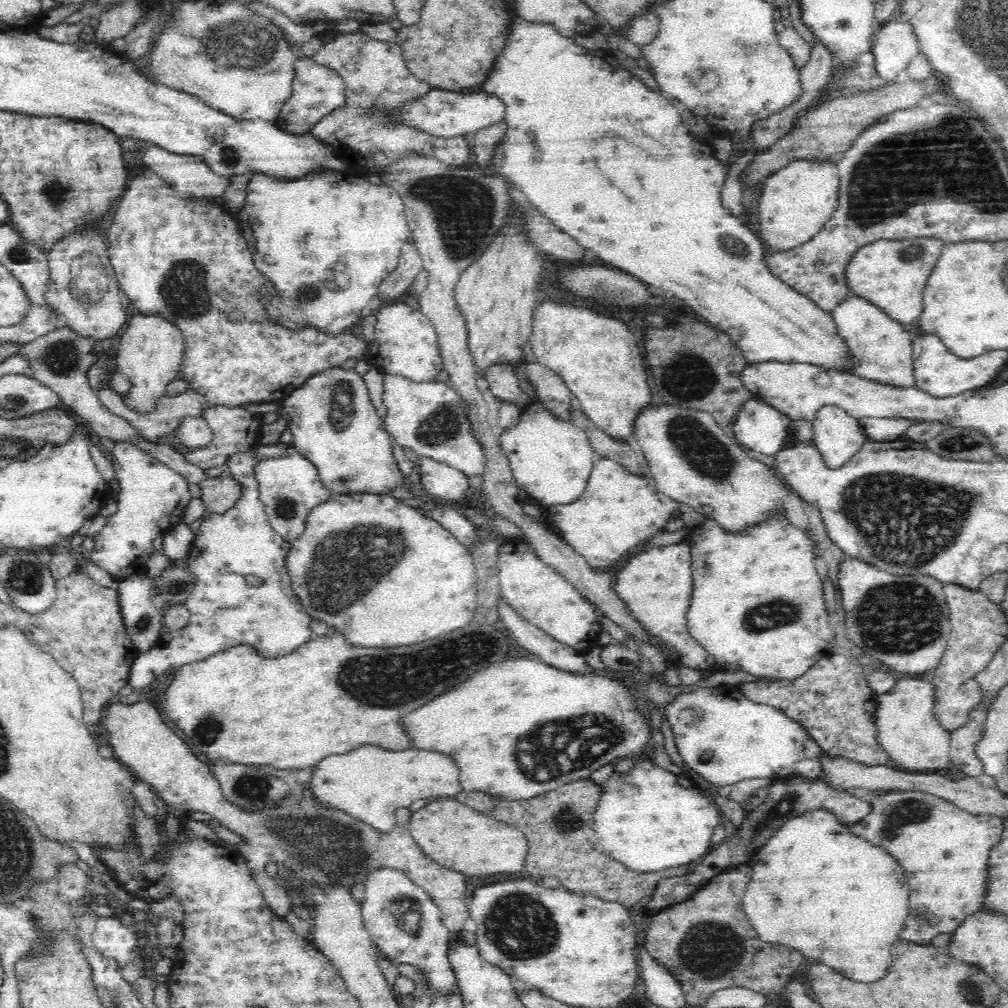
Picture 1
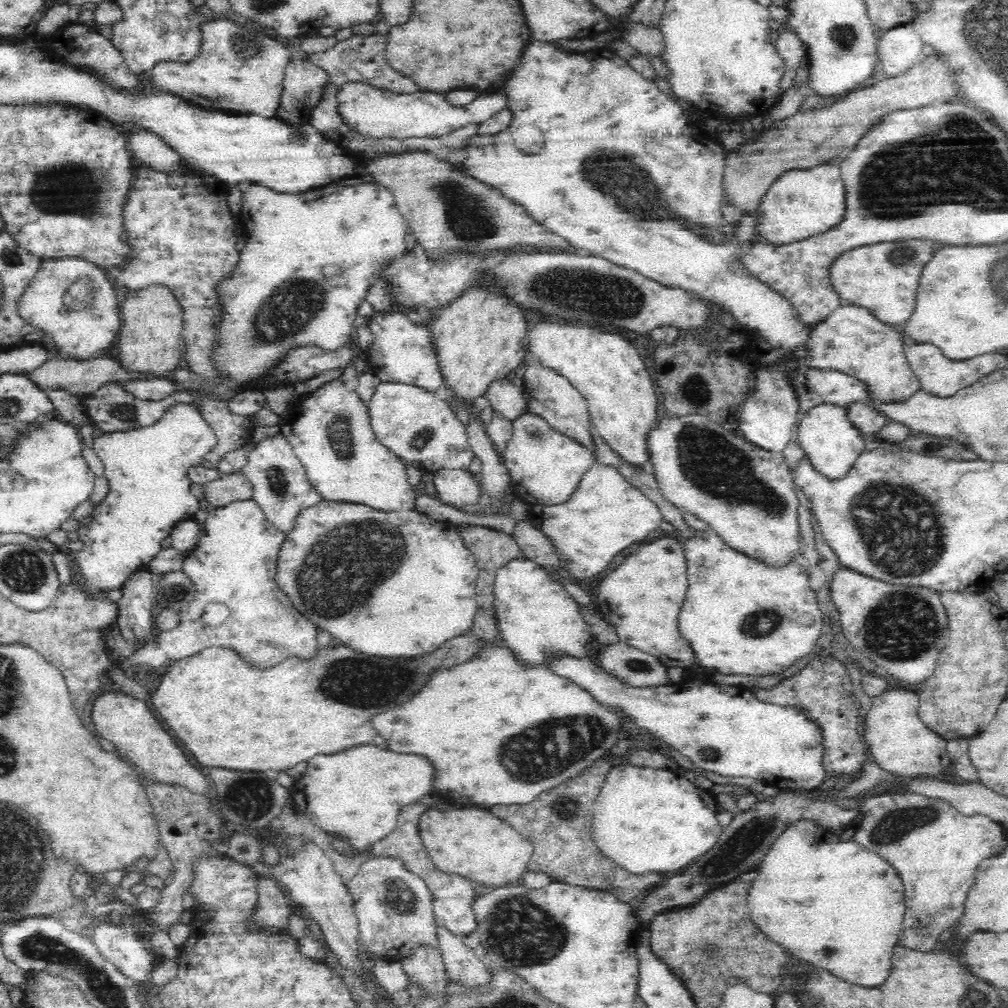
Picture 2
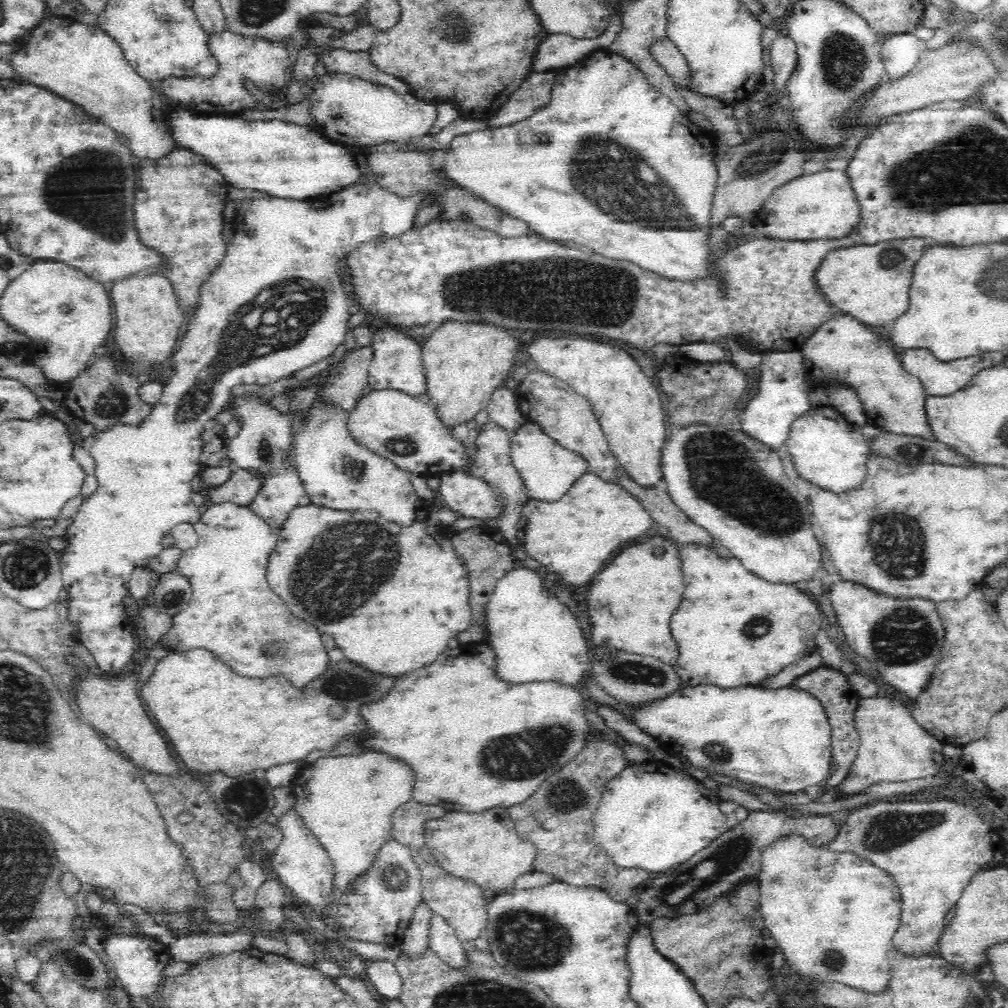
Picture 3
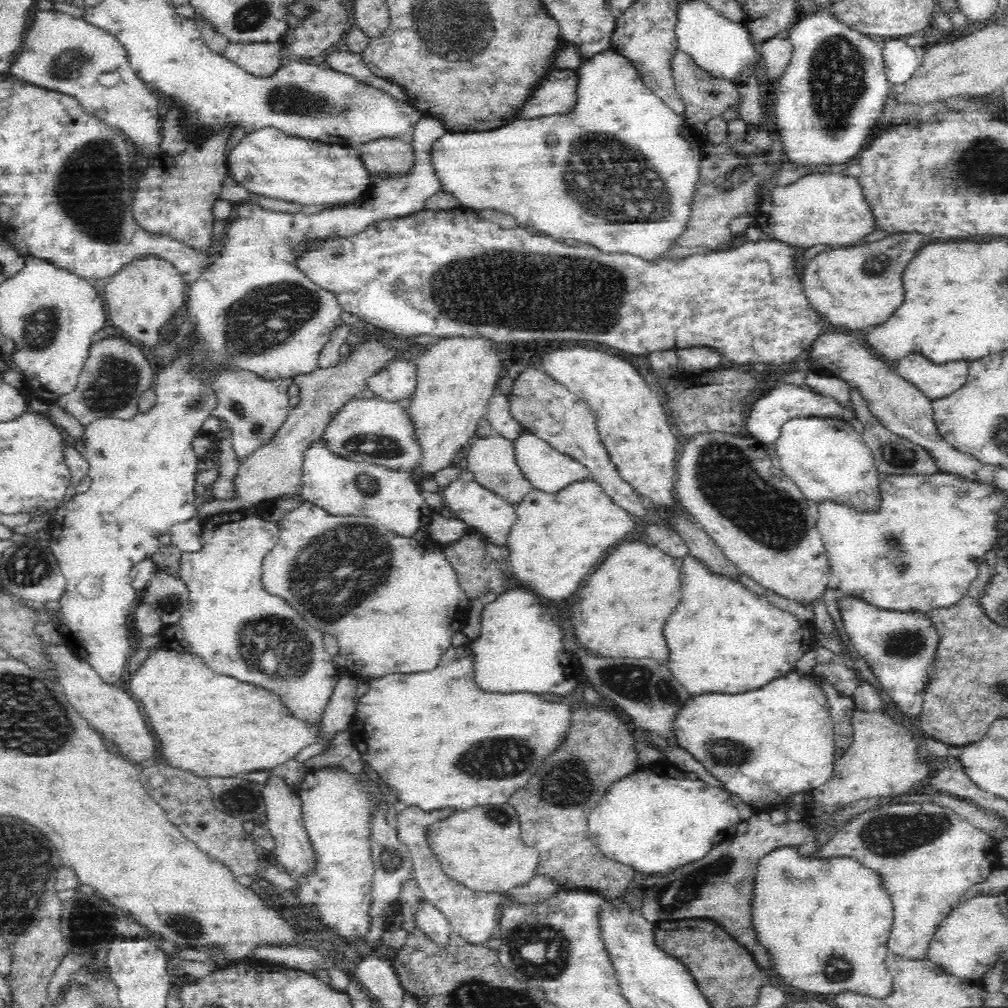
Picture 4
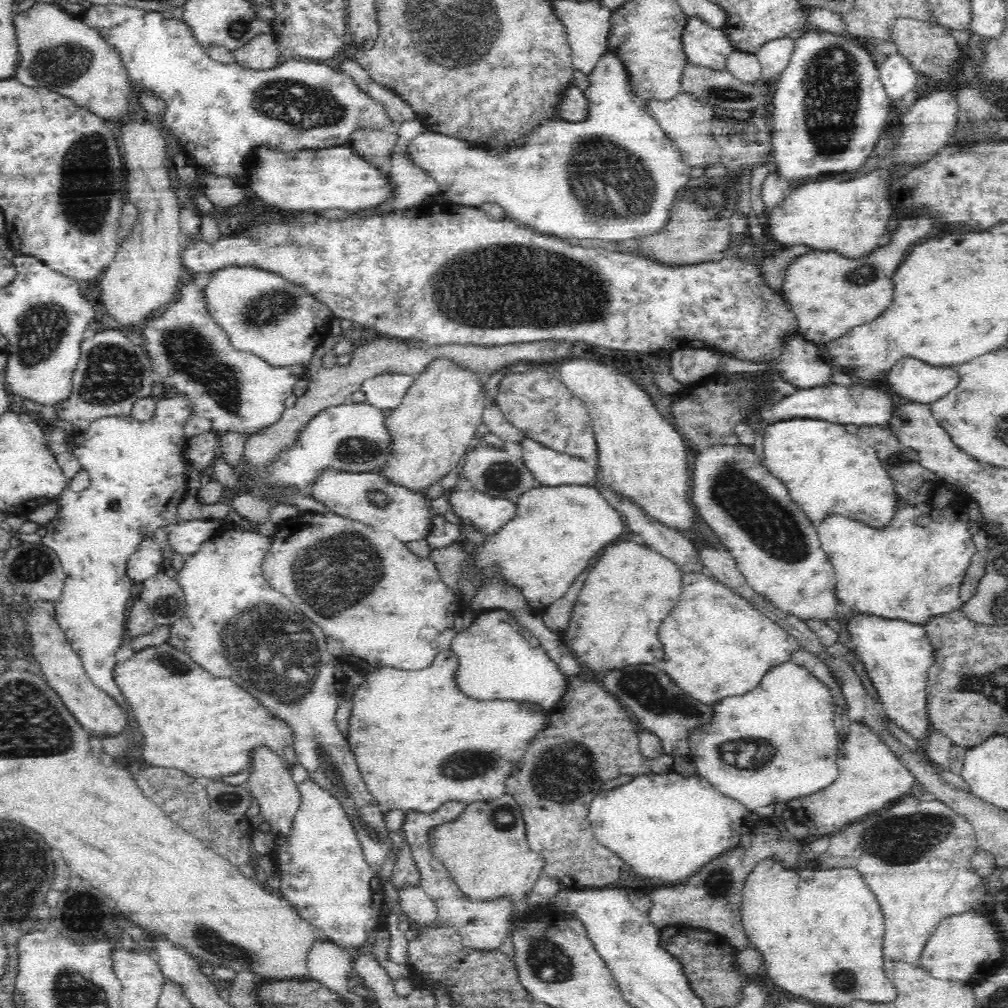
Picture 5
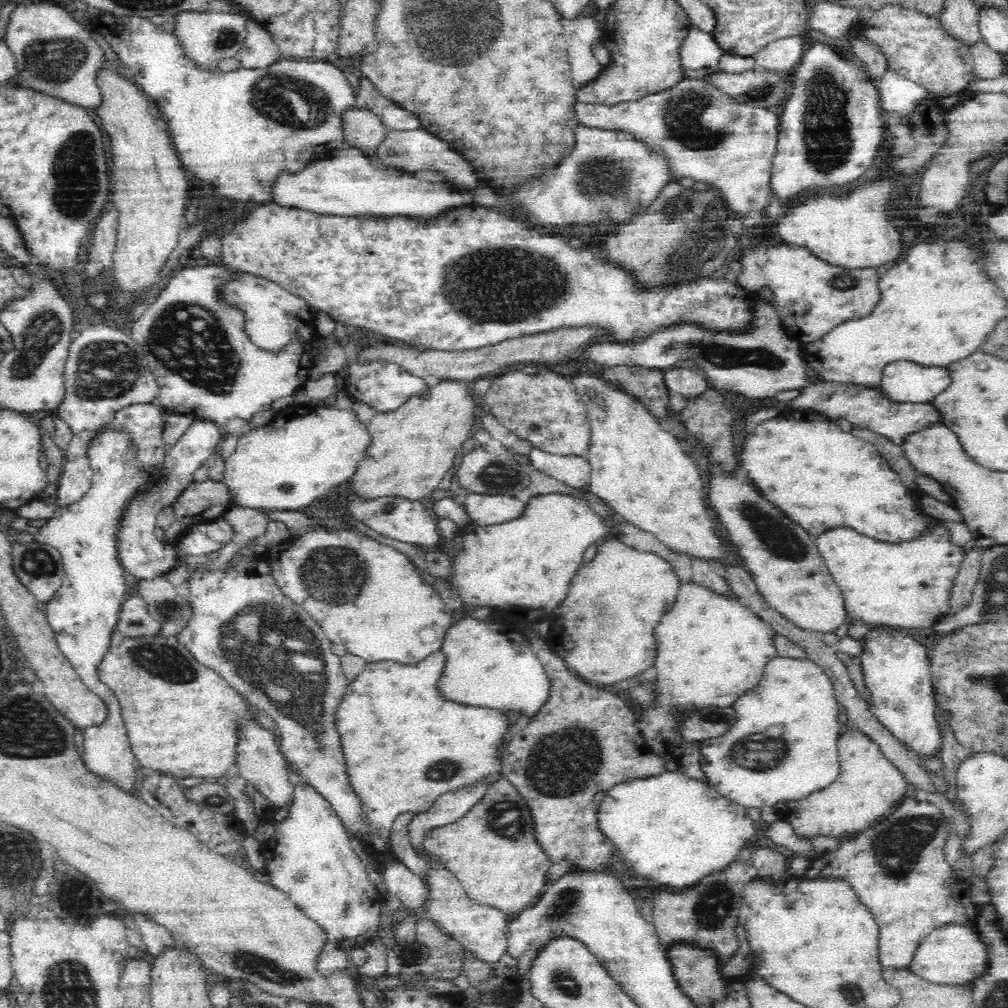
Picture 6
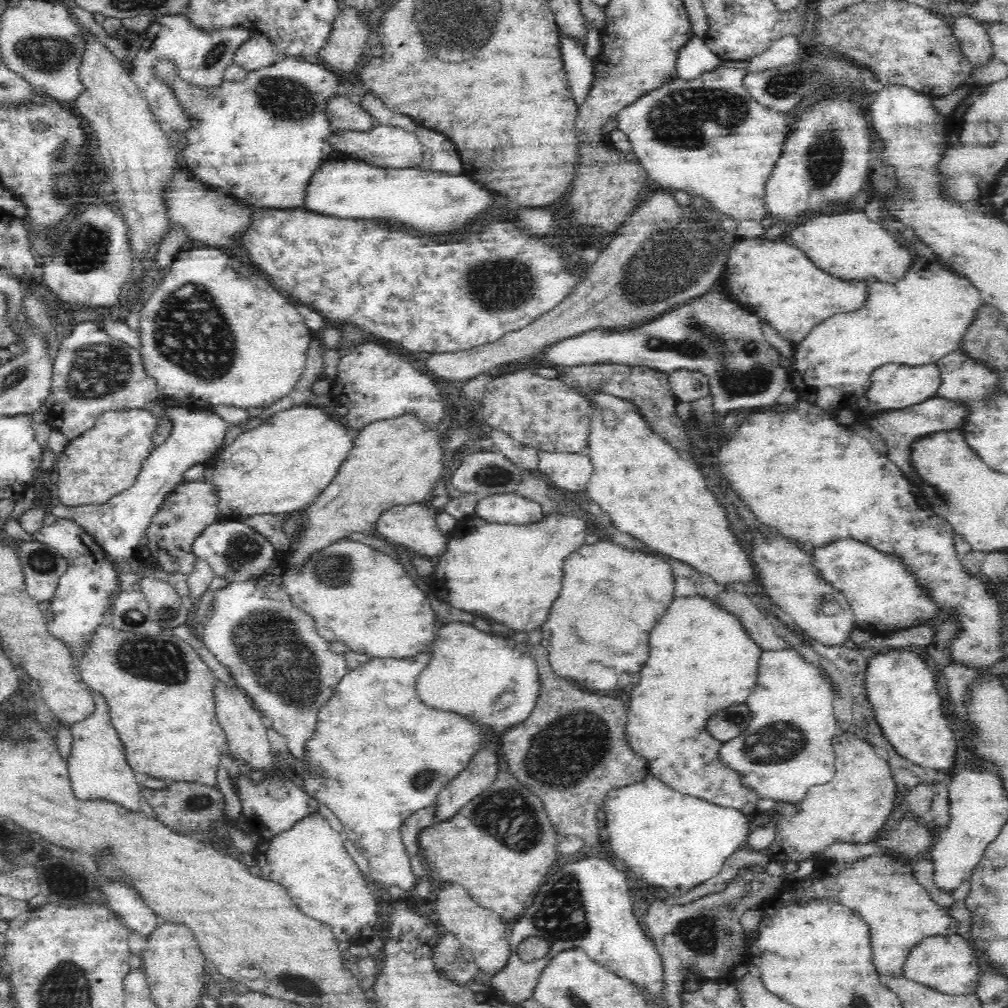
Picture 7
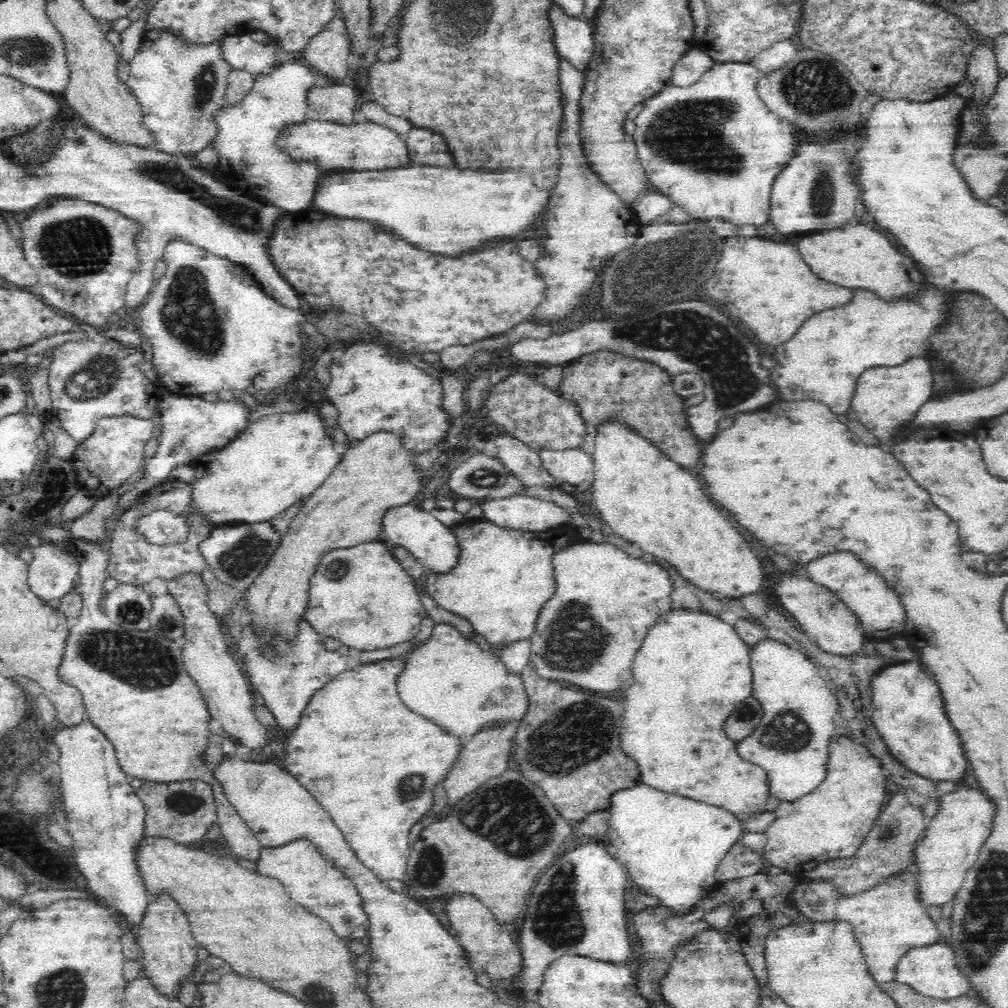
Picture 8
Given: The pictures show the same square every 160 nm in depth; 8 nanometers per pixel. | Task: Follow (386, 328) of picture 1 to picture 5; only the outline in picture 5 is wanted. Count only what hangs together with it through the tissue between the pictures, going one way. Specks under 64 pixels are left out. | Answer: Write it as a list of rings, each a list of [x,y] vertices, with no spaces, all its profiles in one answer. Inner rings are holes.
[[[388,372],[384,375],[376,375],[365,380],[359,392],[364,392],[366,401],[374,408],[394,410],[403,399],[416,380],[412,375],[400,375],[398,372]]]

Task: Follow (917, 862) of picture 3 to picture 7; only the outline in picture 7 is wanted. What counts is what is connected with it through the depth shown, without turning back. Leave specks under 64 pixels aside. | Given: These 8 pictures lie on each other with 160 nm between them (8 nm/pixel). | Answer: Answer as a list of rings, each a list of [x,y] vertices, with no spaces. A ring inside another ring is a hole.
[[[903,816],[890,830],[881,831],[874,839],[884,847],[882,854],[850,863],[834,864],[820,861],[810,876],[791,885],[795,904],[804,906],[812,901],[836,902],[854,910],[869,928],[872,960],[878,976],[902,977],[903,966],[913,946],[928,937],[948,937],[957,934],[958,920],[948,913],[948,907],[934,902],[914,878],[912,862],[928,855],[935,828],[931,821],[918,822]]]

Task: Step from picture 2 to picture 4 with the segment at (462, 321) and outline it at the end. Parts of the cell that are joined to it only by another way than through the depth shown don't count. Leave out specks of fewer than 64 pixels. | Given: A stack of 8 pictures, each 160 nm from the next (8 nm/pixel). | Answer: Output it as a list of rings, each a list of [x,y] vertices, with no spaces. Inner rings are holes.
[[[440,338],[435,344],[421,347],[415,362],[416,389],[411,396],[410,408],[406,408],[407,417],[413,426],[416,442],[421,450],[417,465],[408,471],[411,476],[434,475],[438,470],[450,468],[454,464],[454,454],[460,454],[460,450],[470,442],[478,422],[485,418],[490,398],[496,394],[496,384],[504,372],[499,355],[500,351],[494,348],[493,342],[484,338]]]

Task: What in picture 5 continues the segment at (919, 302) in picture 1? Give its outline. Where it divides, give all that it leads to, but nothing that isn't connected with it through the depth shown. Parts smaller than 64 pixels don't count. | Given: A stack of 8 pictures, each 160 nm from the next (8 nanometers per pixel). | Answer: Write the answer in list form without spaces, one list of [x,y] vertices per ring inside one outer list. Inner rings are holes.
[[[916,209],[866,258],[850,260],[822,250],[811,250],[794,258],[784,270],[779,294],[797,322],[797,332],[810,342],[824,344],[844,336],[853,326],[872,322],[872,318],[880,316],[892,300],[891,278],[904,252],[925,240],[934,224],[937,224],[936,219],[926,209]]]

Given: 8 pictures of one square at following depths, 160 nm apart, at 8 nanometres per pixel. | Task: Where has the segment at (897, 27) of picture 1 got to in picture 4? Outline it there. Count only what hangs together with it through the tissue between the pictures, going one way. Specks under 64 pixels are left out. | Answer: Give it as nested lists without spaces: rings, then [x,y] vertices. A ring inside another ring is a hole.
[[[903,37],[886,42],[883,47],[885,75],[890,84],[906,84],[920,66],[921,54]]]

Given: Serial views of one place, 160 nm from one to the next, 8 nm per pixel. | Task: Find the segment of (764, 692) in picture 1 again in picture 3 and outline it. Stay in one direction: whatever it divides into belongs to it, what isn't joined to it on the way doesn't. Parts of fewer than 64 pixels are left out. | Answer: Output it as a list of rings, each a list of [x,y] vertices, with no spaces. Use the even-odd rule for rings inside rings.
[[[820,665],[818,668],[802,675],[793,680],[790,684],[796,689],[807,690],[814,697],[822,701],[822,705],[826,708],[829,723],[832,727],[832,762],[835,770],[832,776],[830,775],[824,784],[824,790],[838,786],[848,774],[850,765],[856,758],[859,749],[859,734],[855,727],[855,713],[859,705],[861,697],[850,688],[847,677],[841,671]]]

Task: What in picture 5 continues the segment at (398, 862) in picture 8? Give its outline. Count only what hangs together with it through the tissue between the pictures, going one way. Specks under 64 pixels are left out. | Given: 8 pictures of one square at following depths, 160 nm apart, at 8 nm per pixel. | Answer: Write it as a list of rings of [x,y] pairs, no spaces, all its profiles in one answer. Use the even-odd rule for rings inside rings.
[[[450,649],[440,652],[433,660],[434,664],[420,670],[402,670],[392,666],[381,666],[374,669],[373,672],[366,674],[364,682],[355,690],[353,694],[352,712],[348,722],[348,742],[360,774],[366,782],[368,792],[376,799],[378,808],[382,815],[392,812],[392,810],[401,811],[418,811],[421,813],[431,813],[433,810],[438,810],[448,800],[466,800],[466,802],[476,802],[476,800],[488,800],[488,798],[498,798],[504,794],[504,778],[510,774],[510,768],[514,766],[514,762],[518,762],[524,754],[524,748],[533,739],[533,736],[540,732],[545,726],[549,712],[542,713],[533,712],[528,707],[524,707],[520,702],[502,700],[502,702],[476,702],[470,698],[464,698],[460,694],[460,690],[456,690],[454,684],[454,674],[456,674],[456,654]],[[402,885],[398,890],[398,902],[404,918],[413,920],[418,926],[435,926],[435,900],[422,889],[421,885]]]

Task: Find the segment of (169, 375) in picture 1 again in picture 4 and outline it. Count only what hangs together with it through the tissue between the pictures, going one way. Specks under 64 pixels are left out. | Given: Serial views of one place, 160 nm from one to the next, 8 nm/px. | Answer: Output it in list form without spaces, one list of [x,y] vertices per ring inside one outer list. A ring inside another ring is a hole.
[[[147,254],[124,263],[99,288],[108,316],[114,326],[122,328],[126,338],[146,350],[158,344],[160,329],[178,316],[186,305],[184,303],[184,279],[176,265],[157,254]]]

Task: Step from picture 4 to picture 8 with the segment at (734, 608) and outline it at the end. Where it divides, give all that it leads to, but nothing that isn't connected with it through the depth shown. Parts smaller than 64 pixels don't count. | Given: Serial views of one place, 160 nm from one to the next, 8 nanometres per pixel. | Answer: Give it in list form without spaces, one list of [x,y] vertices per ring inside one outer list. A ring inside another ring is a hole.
[[[700,606],[692,610],[674,609],[662,616],[636,654],[632,666],[636,684],[626,692],[620,730],[622,752],[637,764],[642,783],[654,790],[720,807],[740,822],[766,811],[766,800],[770,796],[766,769],[744,760],[736,749],[738,741],[732,740],[724,731],[728,714],[732,714],[738,702],[753,694],[750,650],[731,624],[708,614]]]

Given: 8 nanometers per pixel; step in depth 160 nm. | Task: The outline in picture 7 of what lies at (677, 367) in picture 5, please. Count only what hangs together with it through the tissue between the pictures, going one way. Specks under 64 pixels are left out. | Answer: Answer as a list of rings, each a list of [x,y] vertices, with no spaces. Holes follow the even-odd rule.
[[[676,370],[669,373],[669,386],[679,402],[689,402],[709,395],[708,377],[698,371]]]

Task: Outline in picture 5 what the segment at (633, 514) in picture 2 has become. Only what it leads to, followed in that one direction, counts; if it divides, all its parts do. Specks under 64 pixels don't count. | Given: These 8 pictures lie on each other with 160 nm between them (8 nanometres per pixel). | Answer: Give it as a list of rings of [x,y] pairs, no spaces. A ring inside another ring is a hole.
[[[540,485],[534,487],[532,490],[527,490],[524,494],[520,495],[517,502],[516,516],[510,520],[510,522],[504,523],[504,526],[501,526],[494,534],[485,536],[484,546],[471,548],[470,565],[472,572],[475,573],[476,576],[474,583],[478,587],[482,587],[484,584],[491,584],[493,581],[496,581],[496,584],[500,584],[500,576],[502,576],[510,586],[518,588],[520,595],[524,597],[523,599],[526,601],[526,604],[528,604],[528,607],[530,607],[532,615],[540,616],[540,612],[544,612],[552,602],[556,602],[555,600],[563,598],[564,594],[568,593],[572,582],[576,580],[576,576],[588,566],[590,558],[592,558],[598,550],[602,550],[606,544],[612,544],[618,540],[618,536],[623,533],[624,526],[625,523],[622,521],[621,514],[610,506],[610,503],[604,499],[604,495],[597,489],[596,485],[562,485],[555,487]]]

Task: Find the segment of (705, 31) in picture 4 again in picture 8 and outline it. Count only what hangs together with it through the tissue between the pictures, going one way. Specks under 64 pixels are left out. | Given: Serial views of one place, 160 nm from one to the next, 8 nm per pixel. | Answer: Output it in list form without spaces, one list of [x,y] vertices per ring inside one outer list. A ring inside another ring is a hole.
[[[697,46],[688,50],[680,62],[676,62],[673,68],[673,75],[670,79],[672,86],[680,88],[696,84],[700,77],[715,63],[701,47]]]

